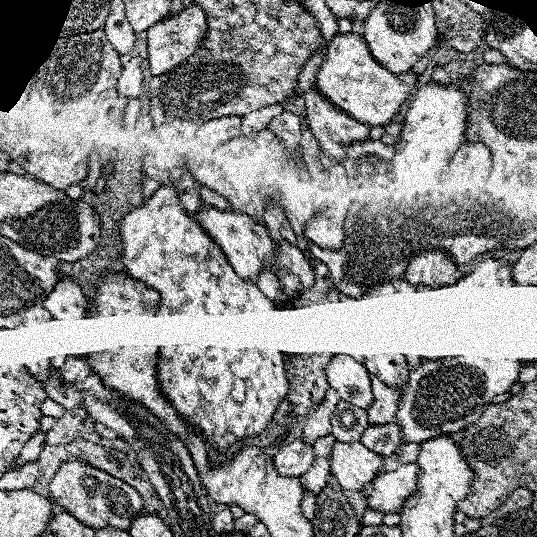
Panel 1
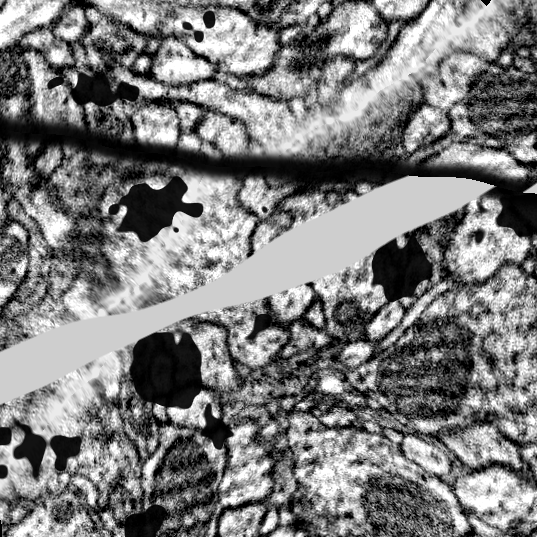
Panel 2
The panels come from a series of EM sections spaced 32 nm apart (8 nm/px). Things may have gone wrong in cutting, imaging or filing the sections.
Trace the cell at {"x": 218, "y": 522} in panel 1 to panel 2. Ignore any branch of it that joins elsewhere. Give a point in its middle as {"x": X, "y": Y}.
{"x": 50, "y": 158}

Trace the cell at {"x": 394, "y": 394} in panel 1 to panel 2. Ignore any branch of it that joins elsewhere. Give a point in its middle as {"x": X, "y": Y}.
{"x": 233, "y": 139}

